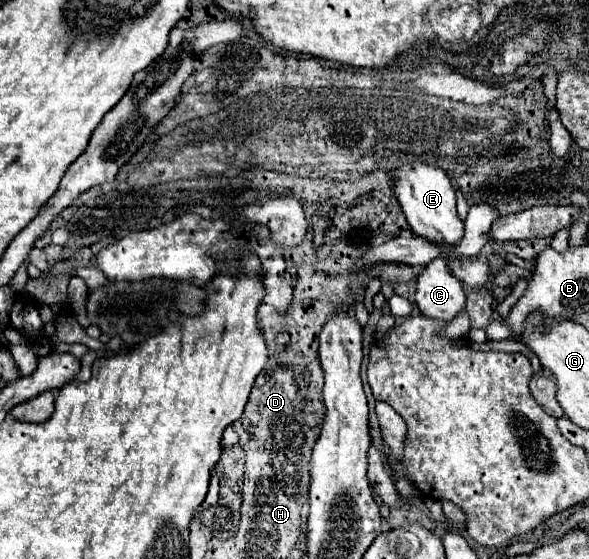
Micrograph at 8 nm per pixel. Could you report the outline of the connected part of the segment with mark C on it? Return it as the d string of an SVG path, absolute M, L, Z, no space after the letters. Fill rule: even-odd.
M437 257L423 267L421 275L417 277L415 303L421 315L429 319L441 319L445 323L465 311L463 285L449 275L445 259Z

